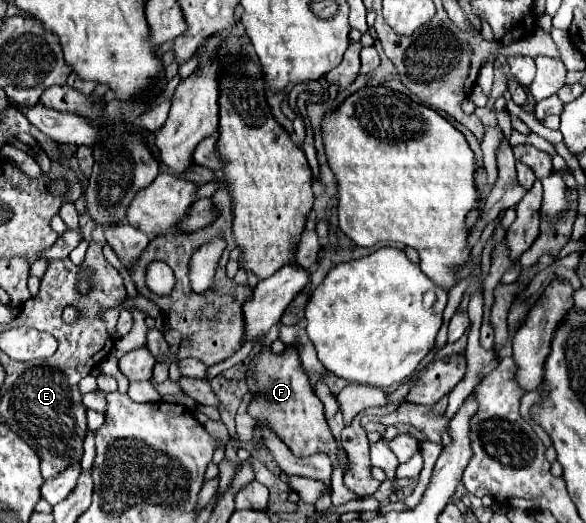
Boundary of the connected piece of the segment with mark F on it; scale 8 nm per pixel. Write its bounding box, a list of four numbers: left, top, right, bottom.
[249,347,339,457]

